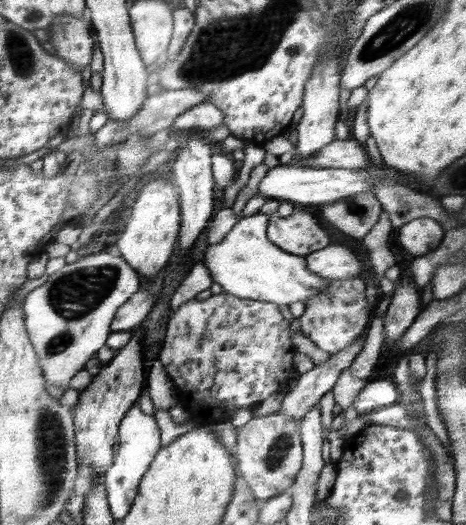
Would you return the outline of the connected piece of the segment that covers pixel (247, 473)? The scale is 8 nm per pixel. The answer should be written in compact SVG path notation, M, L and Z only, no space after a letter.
M276 411L268 416L253 417L244 426L237 429L238 470L244 482L252 491L254 498L265 502L288 490L301 473L302 442L300 427L294 417Z

